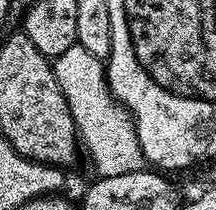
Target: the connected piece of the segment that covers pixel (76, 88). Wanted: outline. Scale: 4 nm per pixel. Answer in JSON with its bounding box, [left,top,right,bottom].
[53,44,143,177]

